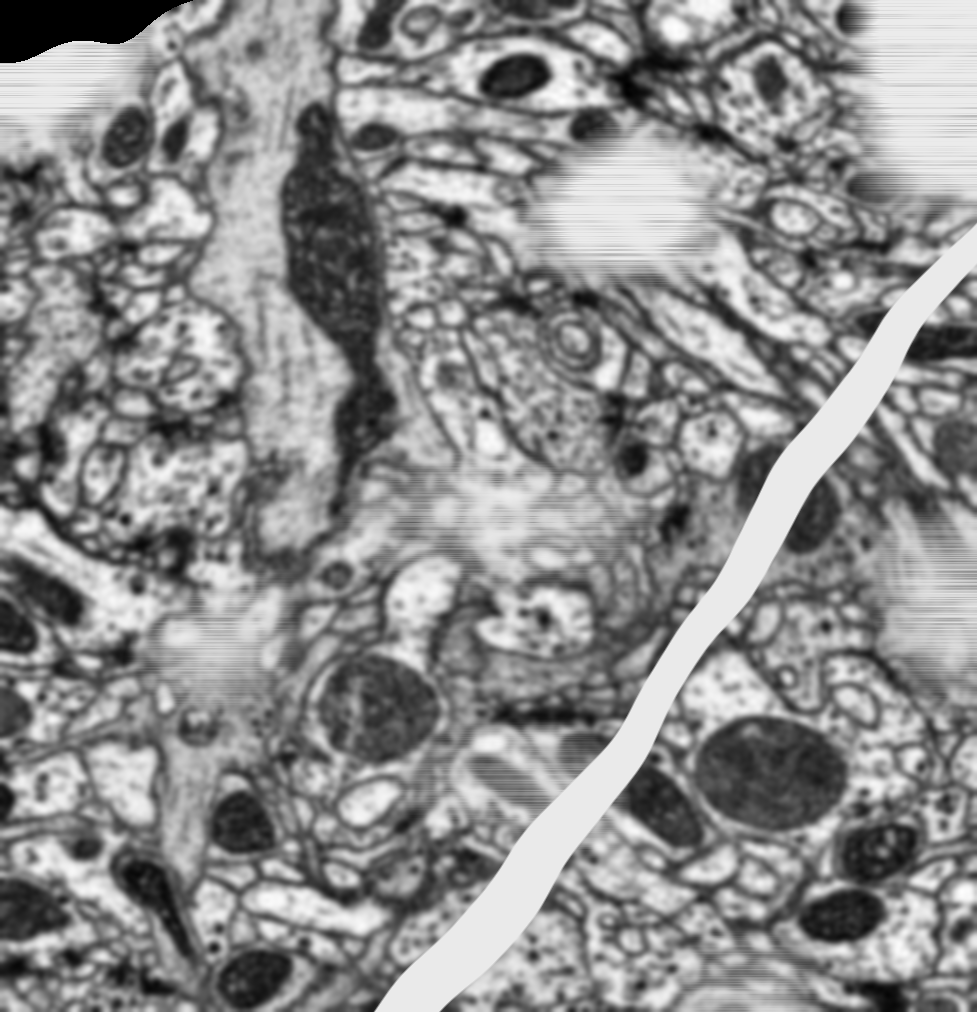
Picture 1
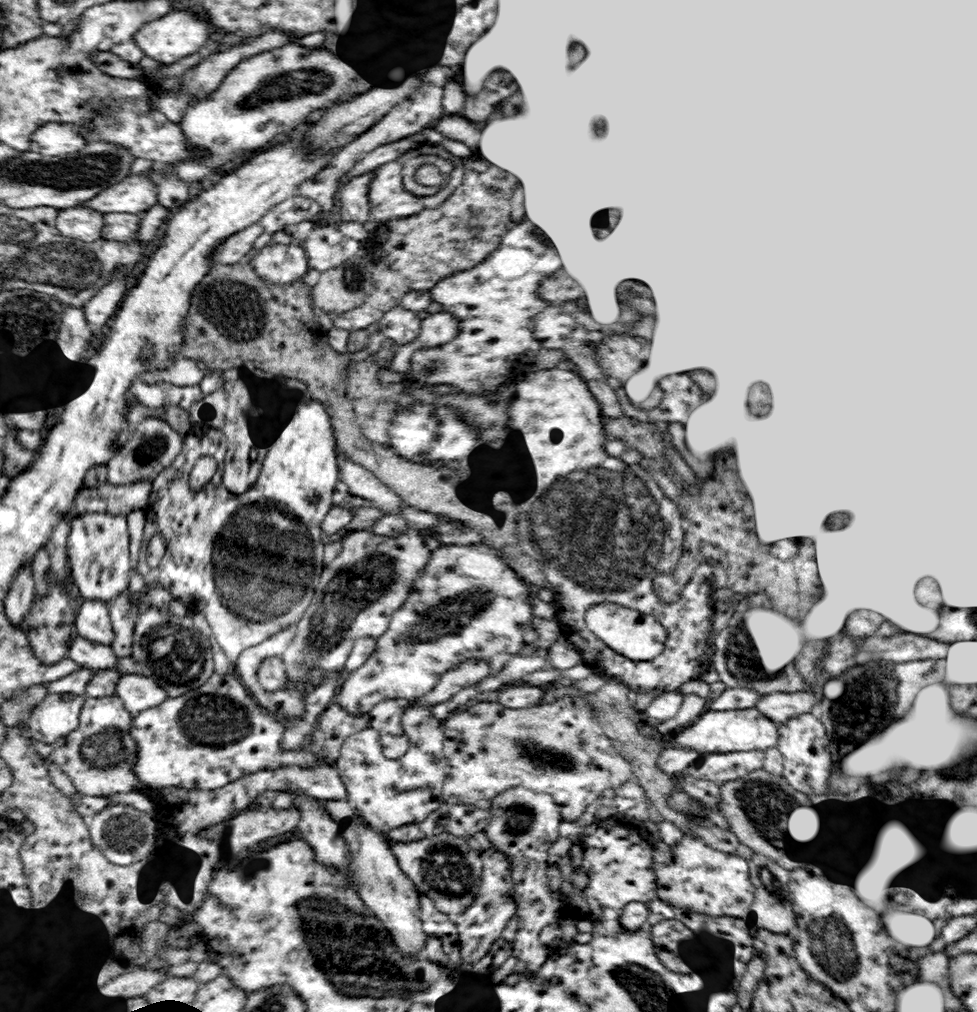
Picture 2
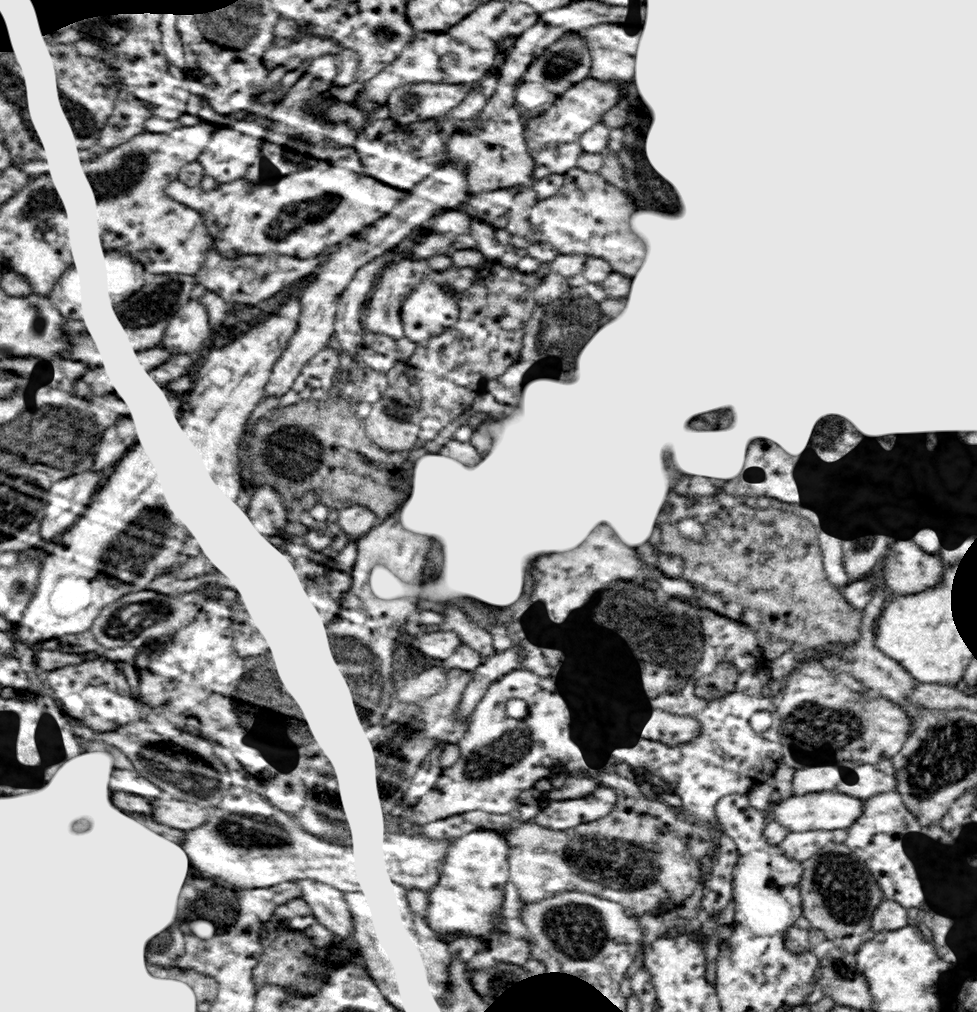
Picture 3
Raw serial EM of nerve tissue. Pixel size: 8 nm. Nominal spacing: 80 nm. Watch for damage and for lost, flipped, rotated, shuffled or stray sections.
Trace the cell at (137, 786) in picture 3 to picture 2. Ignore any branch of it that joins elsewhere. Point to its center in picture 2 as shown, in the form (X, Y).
(98, 657)

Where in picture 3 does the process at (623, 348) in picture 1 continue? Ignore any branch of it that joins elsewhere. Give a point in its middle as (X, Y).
(427, 312)

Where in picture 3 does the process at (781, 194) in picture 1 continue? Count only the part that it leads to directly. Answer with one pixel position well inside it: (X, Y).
(116, 203)

